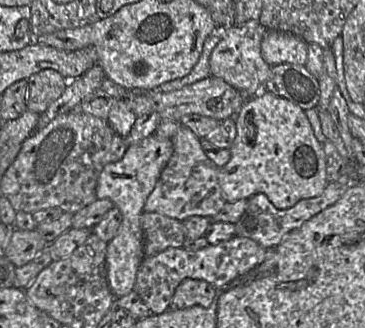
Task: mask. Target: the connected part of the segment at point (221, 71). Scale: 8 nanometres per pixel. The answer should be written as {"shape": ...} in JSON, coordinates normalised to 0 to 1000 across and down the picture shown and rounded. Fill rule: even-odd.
{"shape":[[[671,70],[638,76],[603,95],[603,122],[584,149],[573,180],[575,232],[605,238],[611,247],[652,274],[677,305],[723,274],[742,201],[715,165],[715,128],[726,85],[710,70]]]}

